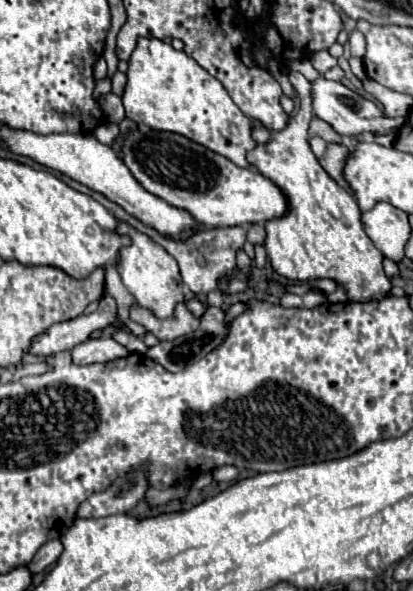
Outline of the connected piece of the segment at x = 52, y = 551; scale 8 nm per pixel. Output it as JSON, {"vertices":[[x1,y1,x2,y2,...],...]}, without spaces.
{"vertices":[[52,539,52,541,48,541,46,545,42,545,42,547,38,549,38,553,34,555,34,559,28,563,28,569,30,569,32,573,40,573,40,571,44,571,46,567,50,567,52,563,56,563,56,559,60,557,60,553,62,553,62,543,60,543,60,539]]}

